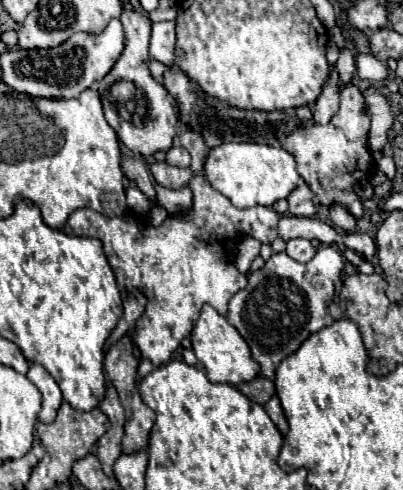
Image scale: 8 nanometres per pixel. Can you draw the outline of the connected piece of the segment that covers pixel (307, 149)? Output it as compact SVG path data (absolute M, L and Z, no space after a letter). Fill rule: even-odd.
M334 26L330 30L330 38L340 48L340 58L336 62L336 70L340 74L340 110L332 116L332 120L326 126L312 124L304 130L296 130L290 136L284 138L282 146L296 158L300 176L310 184L312 192L316 194L316 200L322 206L332 206L340 202L350 210L352 216L362 216L362 202L360 196L354 192L354 186L358 186L364 174L370 176L370 170L374 174L374 160L370 160L368 152L368 132L370 132L370 116L366 108L366 100L362 92L350 82L356 74L354 56L344 48L344 40L340 34L340 28Z

